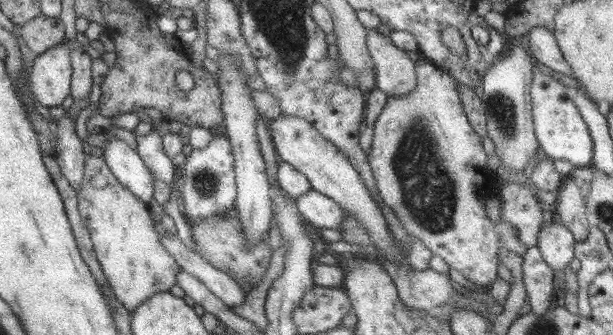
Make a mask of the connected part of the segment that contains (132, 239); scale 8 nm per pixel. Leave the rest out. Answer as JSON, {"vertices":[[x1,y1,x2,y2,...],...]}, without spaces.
{"vertices":[[90,156,85,161,77,198,80,218,89,231,105,281,126,311,134,311,153,294,166,292,174,286,175,274,180,268,159,243,160,235,152,225,156,217,147,203,114,178,102,156]]}

